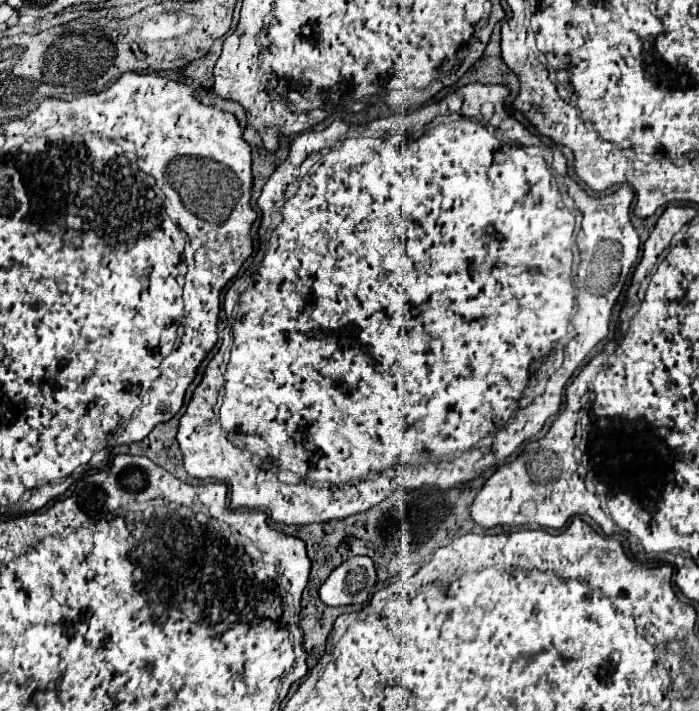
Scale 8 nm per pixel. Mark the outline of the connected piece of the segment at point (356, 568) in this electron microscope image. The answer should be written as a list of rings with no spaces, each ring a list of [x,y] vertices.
[[[366,555],[344,561],[320,587],[322,603],[330,607],[362,605],[370,599],[376,585],[376,565]]]

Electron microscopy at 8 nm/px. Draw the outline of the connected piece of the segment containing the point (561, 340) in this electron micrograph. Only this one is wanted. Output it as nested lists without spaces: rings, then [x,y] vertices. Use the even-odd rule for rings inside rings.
[[[468,83],[468,85],[447,94],[441,100],[442,104],[449,102],[449,100],[457,102],[457,98],[462,100],[460,93],[482,93],[484,103],[492,103],[498,107],[496,111],[504,111],[504,119],[496,121],[494,127],[500,129],[514,143],[498,139],[486,125],[482,125],[480,121],[474,121],[470,117],[461,116],[456,120],[450,118],[446,115],[447,109],[445,108],[444,115],[437,116],[427,126],[404,134],[382,133],[378,137],[340,139],[342,133],[346,133],[350,127],[358,127],[358,125],[336,119],[334,123],[330,123],[322,131],[300,133],[290,143],[288,159],[282,165],[278,165],[276,171],[266,181],[262,195],[258,199],[258,207],[262,209],[263,214],[259,228],[261,239],[265,238],[265,234],[260,231],[271,229],[272,211],[276,211],[276,207],[282,203],[286,187],[298,177],[298,169],[304,163],[304,159],[308,157],[308,153],[320,151],[324,147],[332,147],[326,155],[322,155],[306,171],[294,197],[290,197],[284,203],[282,211],[280,211],[282,219],[270,233],[262,261],[252,265],[246,273],[252,279],[248,289],[240,295],[240,285],[243,285],[245,280],[241,277],[235,280],[225,294],[223,309],[227,315],[231,316],[229,318],[227,316],[227,326],[223,330],[225,335],[222,340],[227,346],[220,346],[218,355],[214,355],[210,359],[202,381],[198,383],[198,387],[192,393],[188,411],[180,419],[182,425],[178,429],[178,445],[184,455],[186,473],[190,477],[198,477],[198,479],[210,477],[210,479],[220,479],[224,483],[230,483],[232,485],[232,509],[262,507],[262,509],[270,511],[270,517],[276,523],[310,525],[310,523],[326,523],[328,519],[346,519],[350,515],[368,511],[370,507],[392,497],[398,491],[398,487],[420,489],[422,485],[434,485],[434,487],[440,487],[440,491],[448,491],[452,487],[464,485],[464,483],[476,479],[478,475],[482,475],[486,469],[506,463],[506,459],[526,439],[536,437],[540,433],[546,419],[552,417],[554,413],[558,413],[564,389],[574,371],[586,361],[586,357],[592,353],[592,349],[602,339],[608,337],[612,309],[618,303],[618,295],[624,289],[628,273],[634,267],[634,263],[638,259],[638,251],[640,251],[638,233],[636,233],[634,225],[630,223],[630,203],[632,203],[634,191],[628,185],[622,185],[618,191],[614,191],[606,197],[592,197],[574,179],[566,181],[568,193],[574,199],[576,209],[582,213],[580,233],[576,235],[576,243],[582,251],[582,263],[578,267],[578,277],[572,281],[574,211],[570,211],[566,207],[566,203],[562,201],[562,191],[556,181],[556,176],[563,178],[567,176],[566,158],[560,150],[554,150],[553,153],[551,148],[542,143],[539,135],[530,133],[512,113],[506,113],[508,107],[504,109],[504,99],[510,95],[508,85]],[[528,137],[538,138],[538,143],[532,147],[521,147],[520,145],[524,145],[524,141],[528,141]],[[544,158],[553,158],[551,169]],[[579,294],[580,315],[576,315]],[[532,393],[544,393],[544,403],[530,403],[530,405],[520,403],[522,399],[530,397]]]

